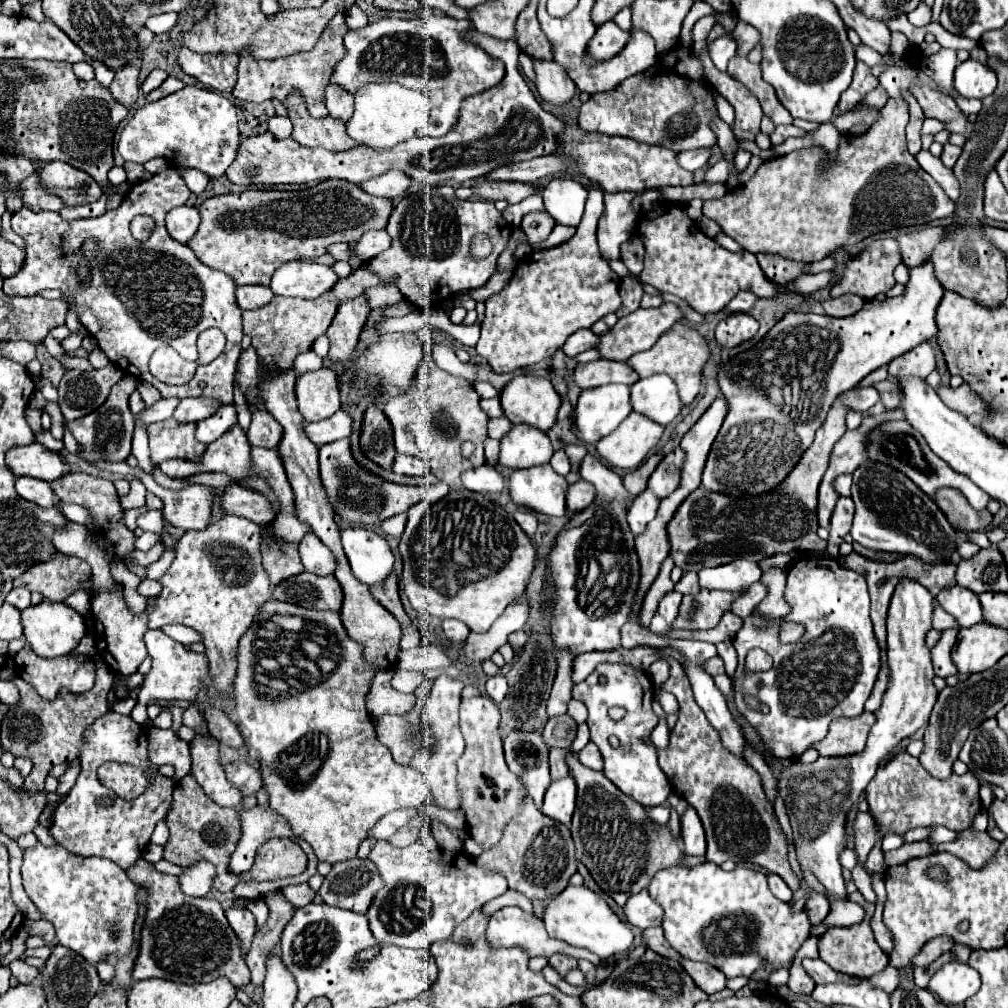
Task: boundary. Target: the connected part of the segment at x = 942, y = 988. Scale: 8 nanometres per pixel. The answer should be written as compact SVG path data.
M949 962L931 976L927 990L945 1004L961 1004L979 990L979 984L979 974L969 964Z

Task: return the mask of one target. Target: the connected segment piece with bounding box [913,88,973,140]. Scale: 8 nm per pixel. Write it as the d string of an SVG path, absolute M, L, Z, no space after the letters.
M913 88L913 96L921 104L927 118L937 118L945 124L945 130L963 134L967 140L971 138L973 124L959 110L959 106L955 104L955 100L951 96L945 96L941 92L933 92L929 88Z

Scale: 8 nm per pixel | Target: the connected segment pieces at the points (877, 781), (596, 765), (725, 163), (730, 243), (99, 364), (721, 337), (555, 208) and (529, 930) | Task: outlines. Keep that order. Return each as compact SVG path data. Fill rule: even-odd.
M897 752L885 766L877 770L875 778L869 782L865 790L865 796L869 804L869 814L875 818L879 832L879 840L875 842L865 862L869 874L887 872L881 844L883 836L905 834L907 828L915 828L915 826L945 826L949 830L963 832L971 826L971 822L983 808L979 798L979 780L971 770L963 776L951 774L947 780L939 780L929 776L929 772L923 768L919 758L913 758L907 752ZM973 806L975 806L975 814L973 814Z
M589 742L579 754L579 760L585 764L585 766L589 766L589 768L593 768L593 770L603 770L603 758L601 758L601 752L599 752L599 748L593 744L593 742Z
M719 160L715 166L711 166L705 174L705 180L727 180L729 172L731 172L731 160Z
M720 232L716 237L715 241L719 243L722 247L726 248L731 252L743 252L744 248L741 247L735 240L728 237L724 232Z
M95 348L91 354L89 354L89 362L93 368L105 368L107 364L111 364L111 360L105 356L105 352L101 348Z
M735 314L721 320L715 328L715 340L723 350L731 350L745 340L751 340L759 330L759 324L753 316Z
M569 176L553 178L541 192L545 210L555 218L557 224L567 226L577 226L581 222L587 194L587 188Z
M517 906L501 908L491 916L489 926L487 926L487 940L491 940L491 944L495 944L495 946L521 946L521 948L527 948L527 954L531 954L531 956L547 956L549 958L551 954L561 952L561 954L569 954L573 958L585 958L593 964L599 964L599 960L601 960L599 956L595 956L593 952L587 952L585 948L577 948L577 946L571 946L567 942L549 938L543 922L537 916L527 914Z

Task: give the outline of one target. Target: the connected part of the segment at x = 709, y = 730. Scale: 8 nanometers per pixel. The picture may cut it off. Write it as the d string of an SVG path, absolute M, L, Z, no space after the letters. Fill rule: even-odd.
M661 656L671 666L669 680L661 686L675 694L679 702L679 720L671 730L667 750L659 752L659 766L669 776L675 794L683 796L699 814L707 834L707 860L723 864L725 860L759 864L761 868L779 874L793 892L801 888L801 880L793 874L787 862L787 840L775 816L773 802L767 798L761 776L737 754L727 750L719 732L709 724L703 710L693 700L691 684L683 676L681 664L673 656Z

